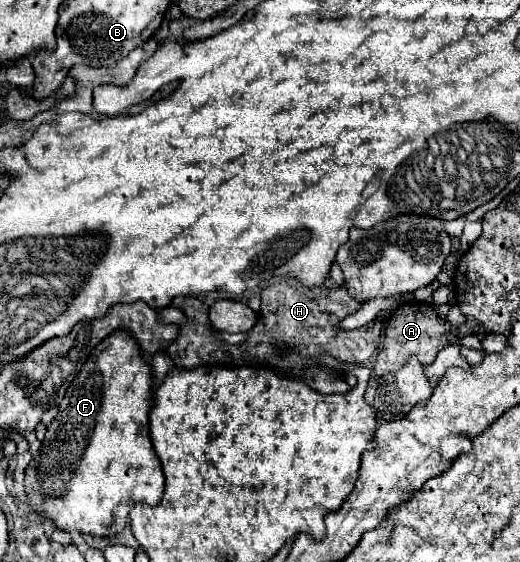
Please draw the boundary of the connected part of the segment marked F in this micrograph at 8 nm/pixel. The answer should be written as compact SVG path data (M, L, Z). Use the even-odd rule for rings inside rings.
M112 333L110 337L106 337L106 341L102 341L102 343L98 343L94 347L94 353L90 353L86 365L82 367L82 371L78 373L78 377L72 381L70 389L66 391L66 395L64 395L64 399L60 403L58 415L46 427L46 437L42 441L40 451L32 457L32 461L26 467L24 487L26 487L26 495L28 495L28 505L30 505L30 509L36 515L52 519L56 529L62 529L62 531L80 531L80 533L88 533L88 535L94 535L94 537L114 537L114 535L118 535L126 527L128 513L130 513L134 503L144 501L148 505L152 505L152 507L160 503L160 499L164 495L164 473L162 473L158 455L154 453L154 447L152 447L152 441L150 441L150 433L148 433L148 413L152 409L152 391L150 391L150 387L152 387L150 365L144 361L136 341L130 335L126 335L126 333Z

